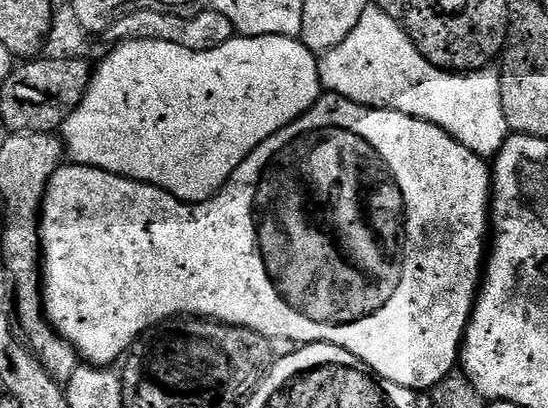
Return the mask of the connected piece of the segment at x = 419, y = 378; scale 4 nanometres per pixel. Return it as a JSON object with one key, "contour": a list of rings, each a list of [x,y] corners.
{"contour":[[[324,95],[321,96],[319,101],[314,102],[297,121],[290,123],[282,131],[270,135],[270,139],[263,141],[238,166],[234,171],[234,175],[230,175],[228,182],[217,191],[215,197],[210,198],[208,201],[197,201],[188,204],[158,187],[147,185],[141,181],[132,181],[128,177],[119,177],[89,165],[61,164],[56,174],[50,179],[48,190],[44,196],[44,207],[40,214],[40,252],[42,254],[42,276],[44,279],[44,310],[48,316],[48,322],[55,327],[58,335],[62,335],[62,339],[70,342],[87,364],[97,367],[115,366],[115,361],[118,360],[117,362],[119,362],[131,350],[132,346],[143,338],[145,333],[155,329],[158,325],[164,324],[166,321],[185,317],[203,317],[210,321],[220,321],[224,325],[237,325],[238,327],[246,327],[250,331],[258,331],[262,336],[275,339],[277,342],[280,340],[296,341],[292,343],[299,343],[300,345],[318,345],[321,343],[337,345],[346,351],[350,351],[350,355],[362,359],[362,363],[370,366],[382,379],[390,379],[390,383],[398,383],[402,387],[417,391],[432,391],[435,390],[437,383],[453,376],[455,369],[452,368],[455,365],[457,368],[458,362],[462,357],[464,333],[468,330],[468,321],[472,317],[472,306],[476,304],[476,298],[482,284],[482,274],[486,269],[486,246],[490,241],[491,195],[492,171],[489,162],[485,158],[478,156],[474,151],[470,151],[462,143],[458,143],[458,139],[454,139],[446,131],[442,131],[442,127],[417,117],[402,115],[393,109],[370,109],[367,105],[359,105],[345,97]]]}

